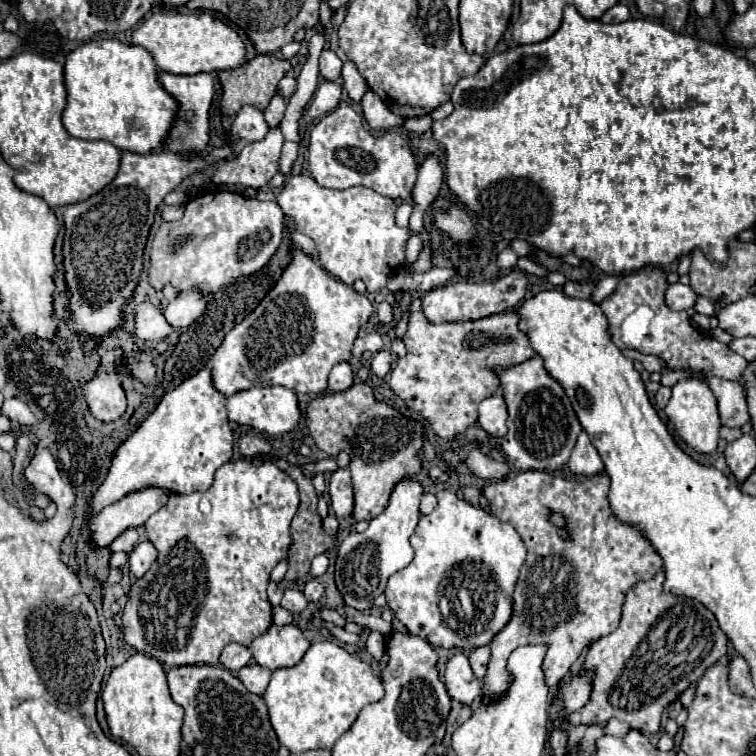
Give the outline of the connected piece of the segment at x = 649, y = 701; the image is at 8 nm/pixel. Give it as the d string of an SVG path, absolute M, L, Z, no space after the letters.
M659 571L649 581L639 581L625 597L619 627L589 647L581 667L593 667L593 695L585 707L565 715L569 725L605 727L609 719L619 719L631 729L657 733L661 727L663 709L669 707L691 683L701 679L701 675L705 675L705 671L727 653L727 635L719 629L715 615L699 601L665 593L663 581L663 571Z

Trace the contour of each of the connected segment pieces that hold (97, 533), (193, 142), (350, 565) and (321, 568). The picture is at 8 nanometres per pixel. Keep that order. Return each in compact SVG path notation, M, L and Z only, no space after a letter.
M143 487L141 491L133 491L117 503L111 503L91 521L93 541L99 547L105 547L127 527L141 527L167 503L169 495L171 493L161 487Z
M159 73L159 83L181 103L177 121L167 137L165 149L175 151L175 153L185 153L185 151L195 151L203 153L209 143L209 107L211 99L215 93L215 81L211 73L197 73L197 75L171 75L171 73Z
M409 477L401 479L391 493L387 509L369 523L369 529L363 533L351 533L341 543L335 563L335 583L349 607L359 611L371 609L373 599L385 591L387 579L413 561L409 537L413 535L419 521L419 503L423 493L425 491L419 481Z
M317 555L311 563L311 575L313 577L321 577L327 571L327 565L329 565L329 559L327 555Z

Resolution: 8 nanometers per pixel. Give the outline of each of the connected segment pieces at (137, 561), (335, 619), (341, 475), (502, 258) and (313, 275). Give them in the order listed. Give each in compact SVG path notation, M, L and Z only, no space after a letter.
M141 541L139 545L135 545L135 549L129 553L129 569L131 573L139 579L143 577L149 567L153 565L153 561L157 559L157 551L151 545L151 541Z
M317 609L314 613L314 616L319 616L323 620L332 622L340 627L344 627L344 625L346 624L346 619L340 616L340 614L334 609Z
M337 469L329 479L329 499L337 517L353 513L353 487L349 469Z
M503 249L501 253L499 253L499 257L497 257L497 265L501 267L501 269L515 269L517 267L517 255L515 255L515 251L513 249Z
M293 245L291 263L283 271L277 285L265 295L257 309L245 317L235 329L231 329L211 361L213 385L225 397L235 391L243 391L255 385L283 385L295 393L323 393L327 391L327 375L333 365L349 361L353 341L359 327L373 313L373 305L365 295L359 295L353 287L331 277L319 263L311 261L301 249Z

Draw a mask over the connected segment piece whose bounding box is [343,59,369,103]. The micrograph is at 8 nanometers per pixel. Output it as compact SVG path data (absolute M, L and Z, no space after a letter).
M347 59L343 63L343 87L347 89L349 97L355 103L359 103L361 97L363 97L363 93L369 89L367 83L365 83L365 79L359 75L359 71L357 71L357 67L355 67L355 63L351 59Z

